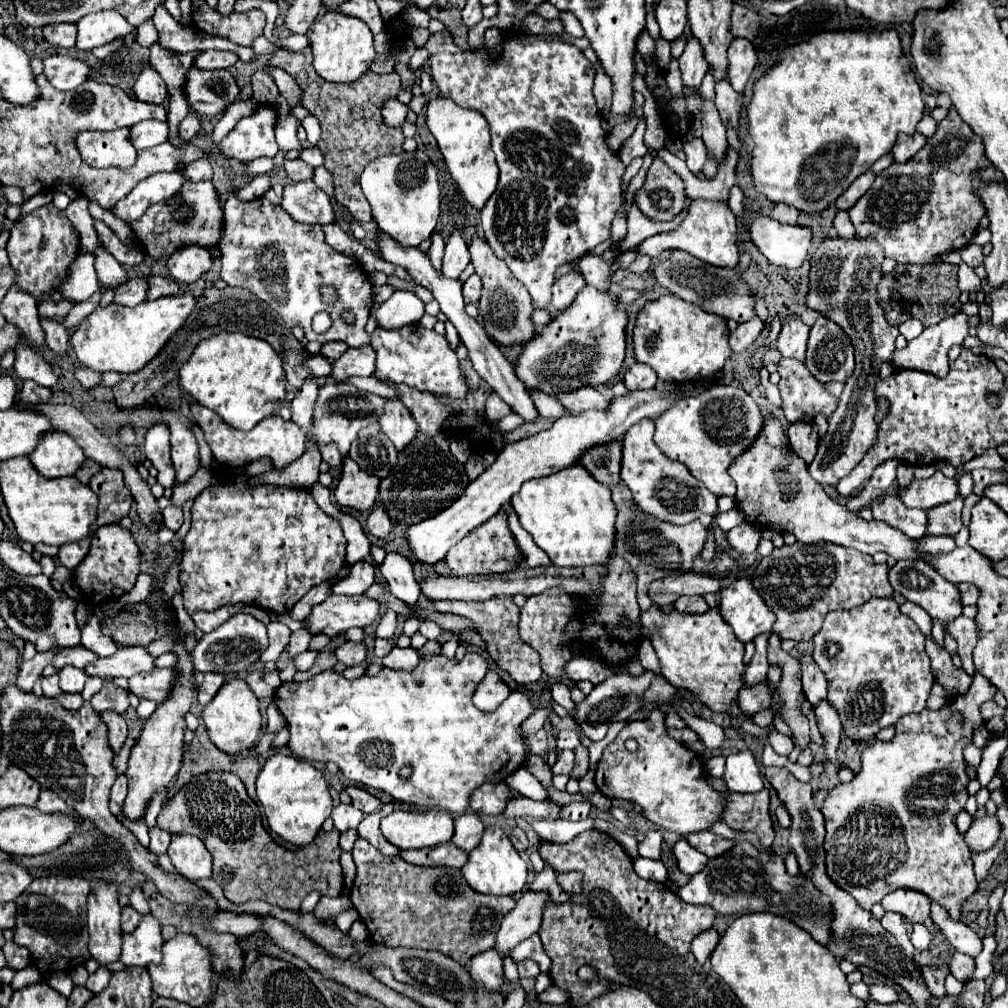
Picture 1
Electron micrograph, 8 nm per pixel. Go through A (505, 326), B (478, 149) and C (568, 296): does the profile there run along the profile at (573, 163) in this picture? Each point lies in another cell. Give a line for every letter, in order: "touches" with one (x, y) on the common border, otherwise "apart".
A: touches (509, 270)
B: touches (490, 140)
C: touches (551, 291)

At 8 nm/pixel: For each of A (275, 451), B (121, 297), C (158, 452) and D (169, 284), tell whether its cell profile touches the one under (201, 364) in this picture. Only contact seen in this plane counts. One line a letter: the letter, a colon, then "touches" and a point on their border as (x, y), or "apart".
A: touches (228, 423)
B: apart
C: apart
D: apart

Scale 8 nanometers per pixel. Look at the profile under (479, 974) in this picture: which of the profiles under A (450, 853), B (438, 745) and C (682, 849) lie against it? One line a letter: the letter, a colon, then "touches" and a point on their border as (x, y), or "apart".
A: apart
B: apart
C: apart

